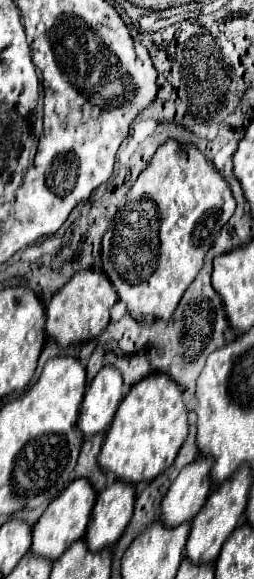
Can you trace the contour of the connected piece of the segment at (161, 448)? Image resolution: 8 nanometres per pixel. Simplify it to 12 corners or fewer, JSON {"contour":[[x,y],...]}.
{"contour":[[167,376],[119,404],[99,466],[149,482],[173,464],[189,424]]}

